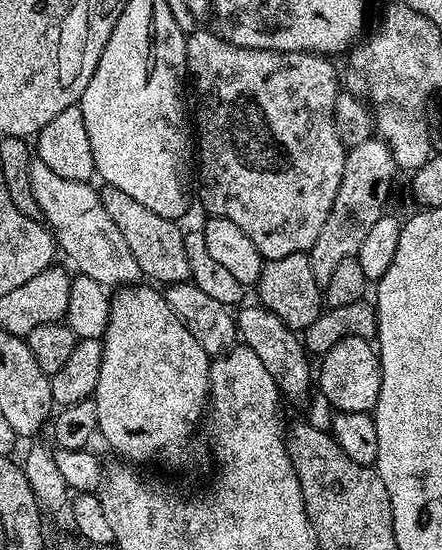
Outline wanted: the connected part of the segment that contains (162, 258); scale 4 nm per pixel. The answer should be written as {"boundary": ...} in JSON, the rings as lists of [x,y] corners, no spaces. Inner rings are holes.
{"boundary":[[[104,186],[99,191],[99,200],[105,205],[105,213],[113,220],[113,225],[121,229],[121,237],[125,237],[125,245],[129,245],[129,253],[133,253],[133,261],[137,261],[140,272],[144,276],[148,275],[148,280],[159,285],[170,285],[173,283],[186,283],[190,280],[191,270],[189,261],[185,257],[185,241],[183,240],[184,228],[179,228],[180,224],[173,219],[161,217],[161,213],[153,213],[153,209],[145,209],[141,201],[129,197],[129,193],[121,193],[121,189]]]}

